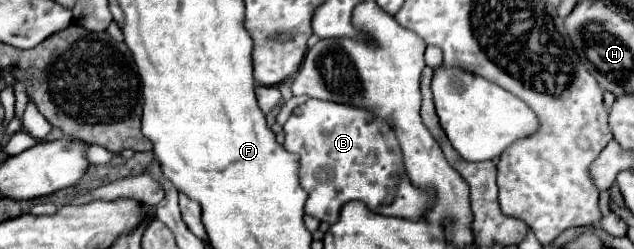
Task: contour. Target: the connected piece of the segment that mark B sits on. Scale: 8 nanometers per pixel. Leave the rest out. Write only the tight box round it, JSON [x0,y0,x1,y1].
[284,99,430,225]

